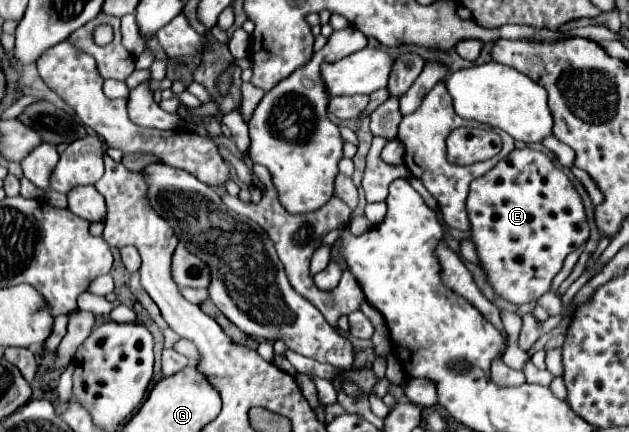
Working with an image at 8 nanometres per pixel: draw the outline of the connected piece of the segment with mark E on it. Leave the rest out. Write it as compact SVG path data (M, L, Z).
M515 148L514 152L502 158L489 172L476 178L470 184L466 208L470 218L474 220L472 238L482 266L488 274L488 282L502 298L514 304L526 304L546 294L554 276L562 270L566 256L584 246L590 238L590 224L586 220L586 210L578 190L544 152L531 148Z

